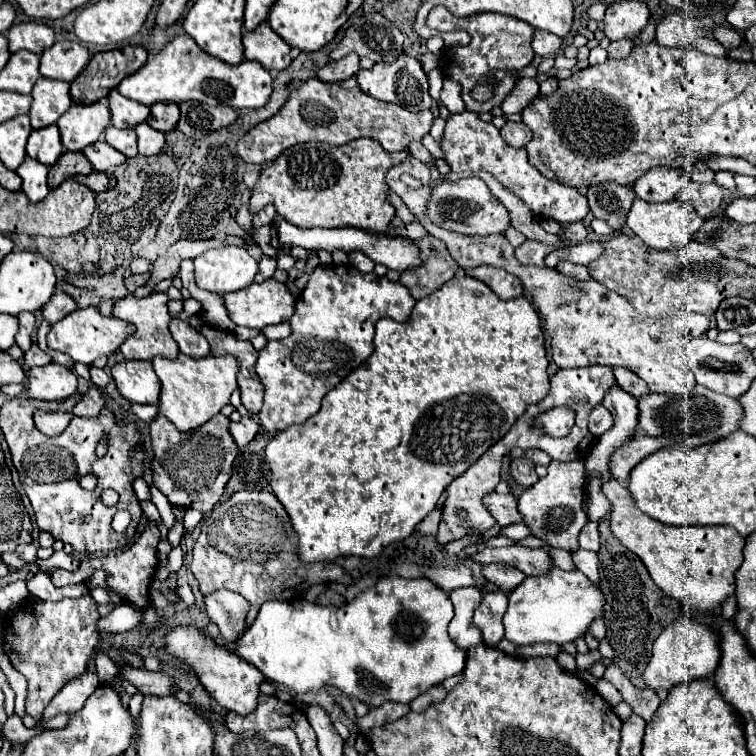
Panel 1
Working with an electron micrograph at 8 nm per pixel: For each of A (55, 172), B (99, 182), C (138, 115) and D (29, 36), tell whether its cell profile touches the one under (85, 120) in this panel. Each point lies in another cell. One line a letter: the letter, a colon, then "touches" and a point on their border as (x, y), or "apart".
A: touches (73, 151)
B: apart
C: touches (109, 110)
D: apart

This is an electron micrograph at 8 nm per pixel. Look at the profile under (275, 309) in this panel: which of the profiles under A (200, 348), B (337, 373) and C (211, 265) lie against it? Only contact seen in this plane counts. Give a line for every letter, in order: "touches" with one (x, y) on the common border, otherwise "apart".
A: apart
B: touches (294, 310)
C: touches (238, 290)

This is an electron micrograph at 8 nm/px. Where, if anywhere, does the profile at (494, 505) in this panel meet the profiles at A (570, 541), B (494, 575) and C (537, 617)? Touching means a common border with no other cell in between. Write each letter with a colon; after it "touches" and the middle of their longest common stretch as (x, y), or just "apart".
A: touches (518, 511)
B: apart
C: apart

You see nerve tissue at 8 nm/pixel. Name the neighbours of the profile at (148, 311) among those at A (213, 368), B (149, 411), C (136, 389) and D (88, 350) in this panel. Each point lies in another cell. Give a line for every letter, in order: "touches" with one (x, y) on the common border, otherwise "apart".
A: touches (165, 357)
B: apart
C: touches (138, 359)
D: touches (129, 322)

